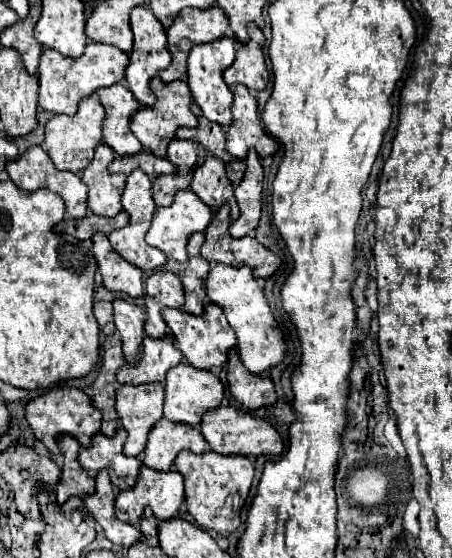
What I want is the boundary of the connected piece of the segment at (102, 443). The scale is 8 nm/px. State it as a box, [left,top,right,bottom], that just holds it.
[80,427,142,491]

